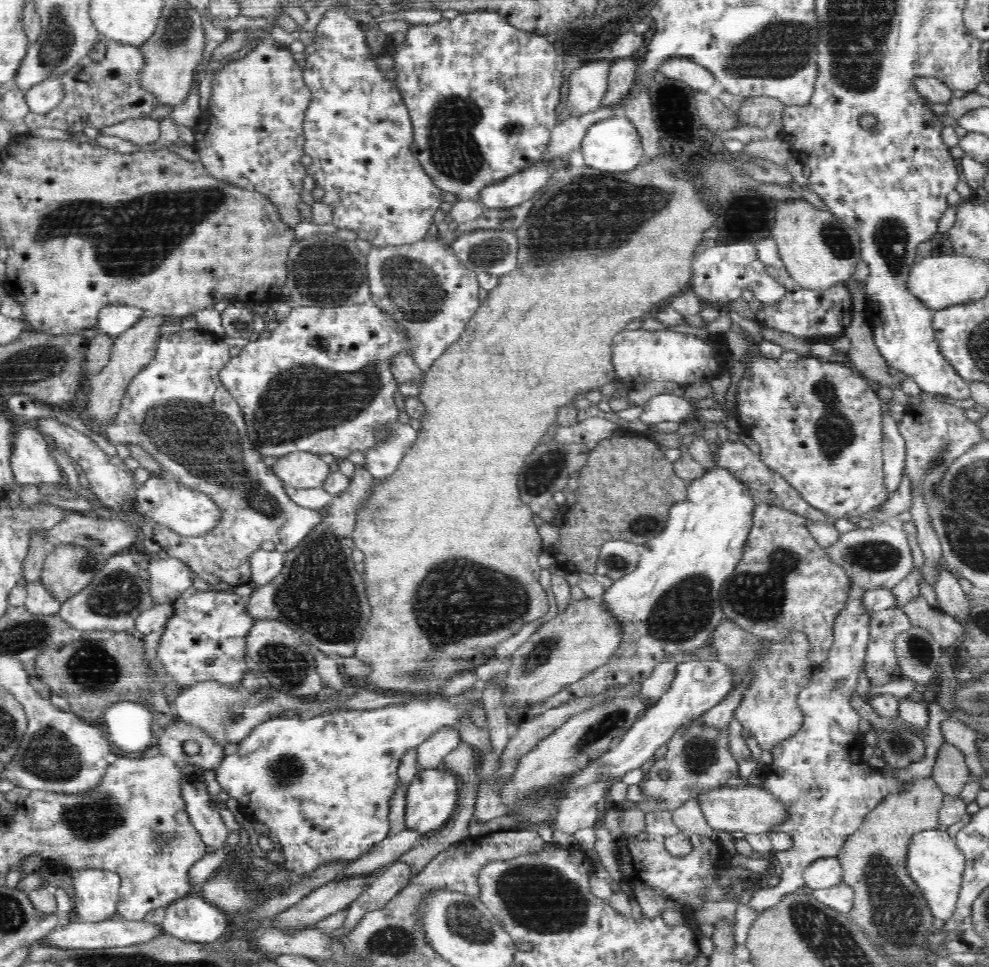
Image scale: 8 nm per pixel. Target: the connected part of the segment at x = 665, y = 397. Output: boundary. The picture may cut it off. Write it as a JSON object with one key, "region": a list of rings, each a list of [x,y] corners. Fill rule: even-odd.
{"region":[[[662,394],[651,398],[644,406],[644,413],[639,420],[651,424],[660,421],[684,422],[696,409],[692,400],[676,397],[672,394]]]}

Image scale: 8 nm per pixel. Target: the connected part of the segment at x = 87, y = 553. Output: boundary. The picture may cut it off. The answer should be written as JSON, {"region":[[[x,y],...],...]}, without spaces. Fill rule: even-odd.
{"region":[[[58,543],[47,553],[39,580],[56,599],[64,602],[86,588],[109,558],[90,548]]]}

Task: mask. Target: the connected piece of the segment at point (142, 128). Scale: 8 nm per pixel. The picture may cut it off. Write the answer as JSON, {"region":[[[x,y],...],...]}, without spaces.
{"region":[[[150,117],[131,118],[99,129],[104,136],[118,136],[138,145],[150,145],[160,136],[160,123]]]}

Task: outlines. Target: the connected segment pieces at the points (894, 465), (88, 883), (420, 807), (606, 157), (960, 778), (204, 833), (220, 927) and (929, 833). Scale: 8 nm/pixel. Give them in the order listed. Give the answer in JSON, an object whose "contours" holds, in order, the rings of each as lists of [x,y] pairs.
{"contours":[[[[884,410],[882,414],[883,472],[884,483],[888,489],[888,498],[897,491],[905,473],[907,451],[905,441],[899,432],[898,423],[892,418],[892,412]]],[[[82,868],[68,876],[72,877],[72,886],[74,887],[72,914],[75,919],[95,923],[109,920],[112,915],[116,914],[121,888],[121,877],[116,872]]],[[[441,768],[419,770],[406,794],[406,829],[430,834],[452,818],[457,805],[457,776]]],[[[623,113],[596,122],[586,131],[578,149],[583,154],[585,165],[598,170],[630,172],[643,160],[643,148],[637,128]]],[[[944,742],[940,746],[931,777],[939,789],[948,796],[959,796],[970,780],[970,769],[964,763],[964,753]]],[[[181,782],[181,796],[186,801],[191,823],[199,832],[204,844],[212,850],[222,850],[228,836],[219,813],[219,805],[200,782]]],[[[197,892],[176,900],[165,910],[160,926],[166,934],[179,940],[210,944],[222,940],[226,935],[226,914]]],[[[932,828],[914,834],[907,852],[906,867],[910,879],[914,881],[930,909],[930,915],[936,920],[946,923],[955,912],[959,891],[966,866],[965,854],[958,848],[957,840],[946,831]]]]}

